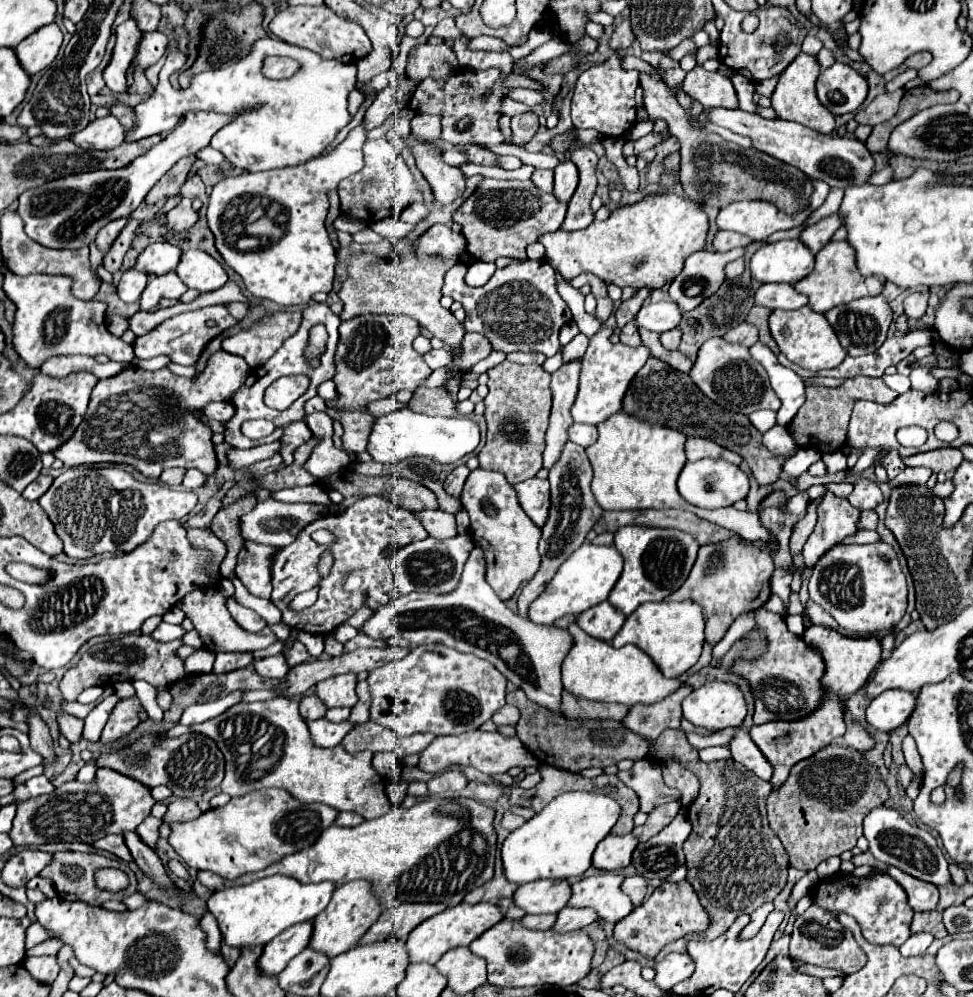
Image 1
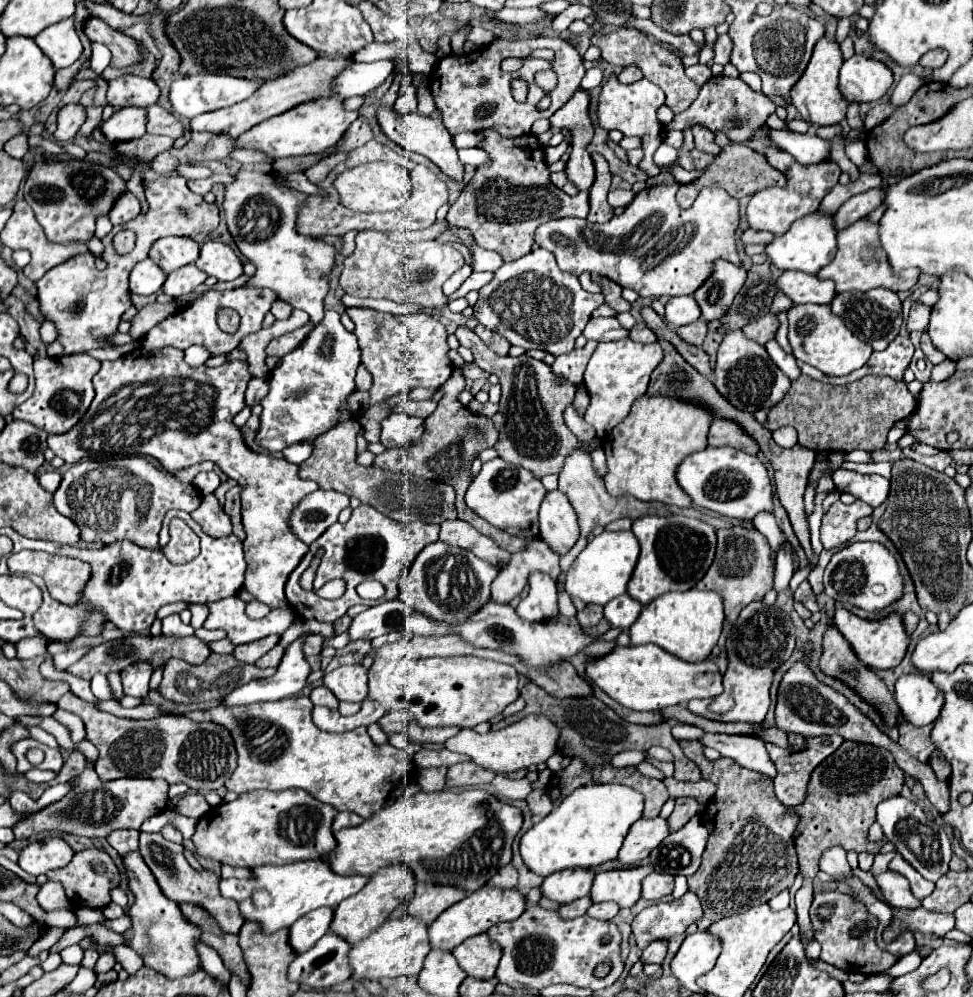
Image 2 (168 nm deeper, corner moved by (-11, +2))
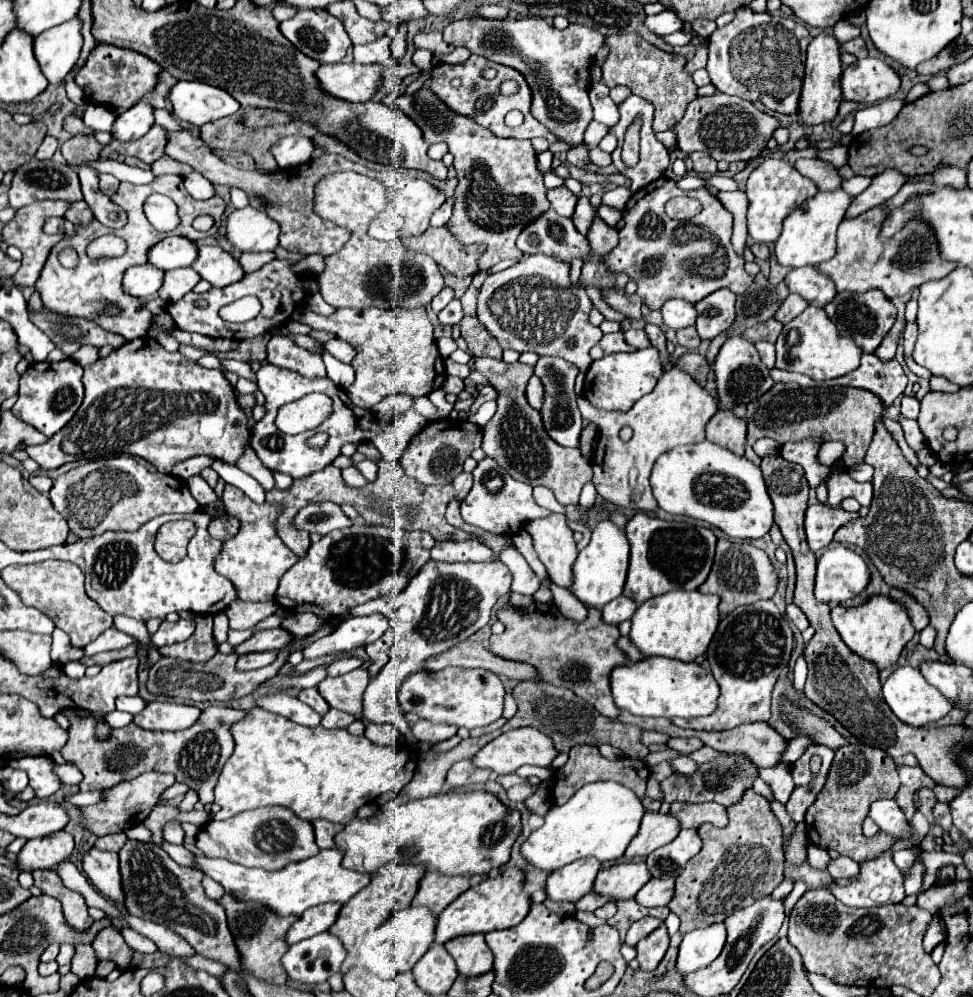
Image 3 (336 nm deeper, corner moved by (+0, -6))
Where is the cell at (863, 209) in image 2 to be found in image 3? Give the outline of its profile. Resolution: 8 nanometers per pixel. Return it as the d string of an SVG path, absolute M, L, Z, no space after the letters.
M887 168L885 172L877 174L873 178L871 186L865 192L861 192L859 196L853 198L845 216L855 218L855 216L879 206L879 204L885 204L889 198L893 198L901 190L901 186L907 182L907 178L909 176L897 172L895 168Z

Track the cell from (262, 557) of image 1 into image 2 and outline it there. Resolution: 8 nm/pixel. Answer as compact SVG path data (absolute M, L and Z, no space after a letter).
M136 348L114 362L102 362L100 372L94 376L96 398L92 400L90 410L66 434L48 436L48 448L68 464L76 464L80 458L110 460L116 456L142 454L156 458L168 472L176 472L204 460L214 462L228 478L234 478L240 486L244 486L242 524L246 532L244 558L248 562L244 588L260 602L272 608L282 608L288 604L284 596L284 584L296 564L300 564L300 558L308 552L308 546L292 534L288 516L306 494L318 490L320 486L300 480L300 476L296 476L296 464L288 464L288 460L274 458L270 454L254 454L242 442L242 434L232 424L232 418L246 406L246 386L250 378L248 362L242 360L230 360L218 368L192 368L184 362L184 353L179 349L162 348L158 352L146 352L144 348Z

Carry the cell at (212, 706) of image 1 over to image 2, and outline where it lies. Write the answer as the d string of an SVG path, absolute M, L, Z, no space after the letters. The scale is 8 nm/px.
M309 633L303 634L286 648L286 654L274 676L252 680L232 690L222 700L222 706L248 706L254 702L282 700L282 698L298 694L306 686L306 678L310 674L310 666L302 650L303 642L308 635Z

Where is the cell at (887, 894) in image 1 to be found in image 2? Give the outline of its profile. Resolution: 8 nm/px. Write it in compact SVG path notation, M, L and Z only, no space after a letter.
M892 906L892 924L888 924L888 930L884 930L884 940L892 942L896 938L896 932L906 932L906 930L944 936L952 928L954 928L954 916L928 912L922 906L920 908Z

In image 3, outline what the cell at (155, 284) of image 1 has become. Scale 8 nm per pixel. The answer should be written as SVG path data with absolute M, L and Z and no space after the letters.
M193 268L169 270L169 272L165 272L165 282L159 290L159 296L165 302L175 302L175 300L183 298L187 292L191 292L199 280L201 280L201 276L197 276L197 272Z

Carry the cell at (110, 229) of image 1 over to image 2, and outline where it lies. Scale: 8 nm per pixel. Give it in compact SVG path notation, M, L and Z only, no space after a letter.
M126 192L124 196L118 198L118 202L114 204L112 212L110 212L110 222L114 226L120 226L120 224L126 224L128 220L136 218L140 214L140 202L134 198L134 194Z

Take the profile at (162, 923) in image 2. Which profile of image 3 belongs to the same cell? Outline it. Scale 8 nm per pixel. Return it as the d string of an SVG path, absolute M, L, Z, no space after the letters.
M91 848L83 856L83 872L103 896L111 898L117 904L123 904L119 856L115 852L103 852Z

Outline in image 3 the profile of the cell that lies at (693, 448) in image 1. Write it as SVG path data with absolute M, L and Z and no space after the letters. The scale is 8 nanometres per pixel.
M719 410L707 424L707 438L731 452L743 456L745 452L745 434L747 422L737 418L731 410Z

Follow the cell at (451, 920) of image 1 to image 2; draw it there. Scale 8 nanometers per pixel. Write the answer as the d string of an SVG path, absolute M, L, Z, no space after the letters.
M484 886L472 894L468 894L464 900L460 900L456 906L450 906L444 910L430 926L428 926L428 936L430 936L430 946L434 950L444 950L452 952L458 944L462 944L470 936L478 936L486 932L490 926L506 920L516 920L524 912L524 896L518 890L500 890L500 888L490 888Z

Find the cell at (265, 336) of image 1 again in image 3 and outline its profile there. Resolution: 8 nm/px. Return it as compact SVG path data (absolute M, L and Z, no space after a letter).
M273 334L267 344L267 360L275 366L283 366L299 372L305 378L321 378L325 376L325 364L321 356L307 352L297 346L291 338Z

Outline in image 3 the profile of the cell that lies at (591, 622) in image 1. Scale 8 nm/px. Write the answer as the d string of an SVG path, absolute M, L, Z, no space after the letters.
M623 594L617 600L611 600L609 604L605 604L603 612L603 622L607 624L621 624L623 620L629 620L635 612L637 604L631 598L625 598Z

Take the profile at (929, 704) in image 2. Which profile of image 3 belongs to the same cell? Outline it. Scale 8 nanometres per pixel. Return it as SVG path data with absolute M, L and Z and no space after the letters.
M913 666L895 668L895 672L883 684L883 698L901 722L905 722L909 726L917 726L917 728L927 726L929 722L935 722L935 720L947 716L953 708L953 702L947 700L947 696L943 696L937 688L927 684L927 680L921 676L921 672Z

